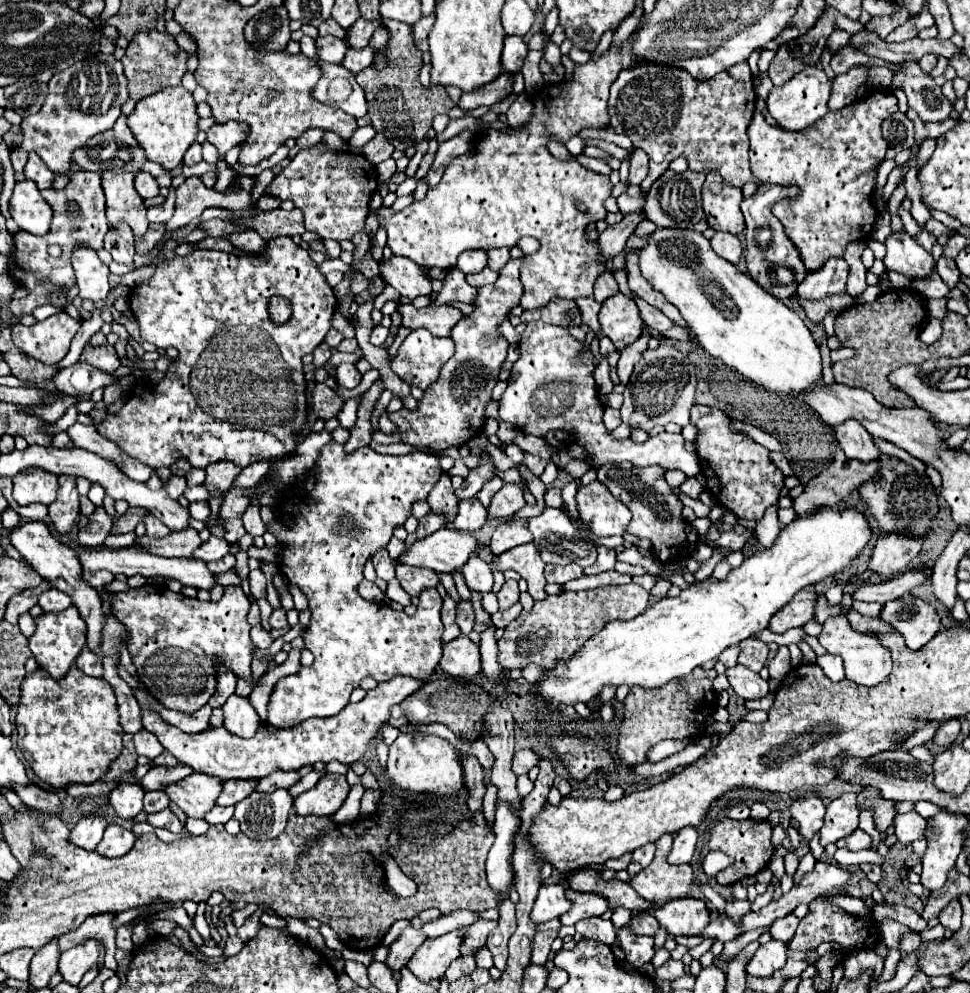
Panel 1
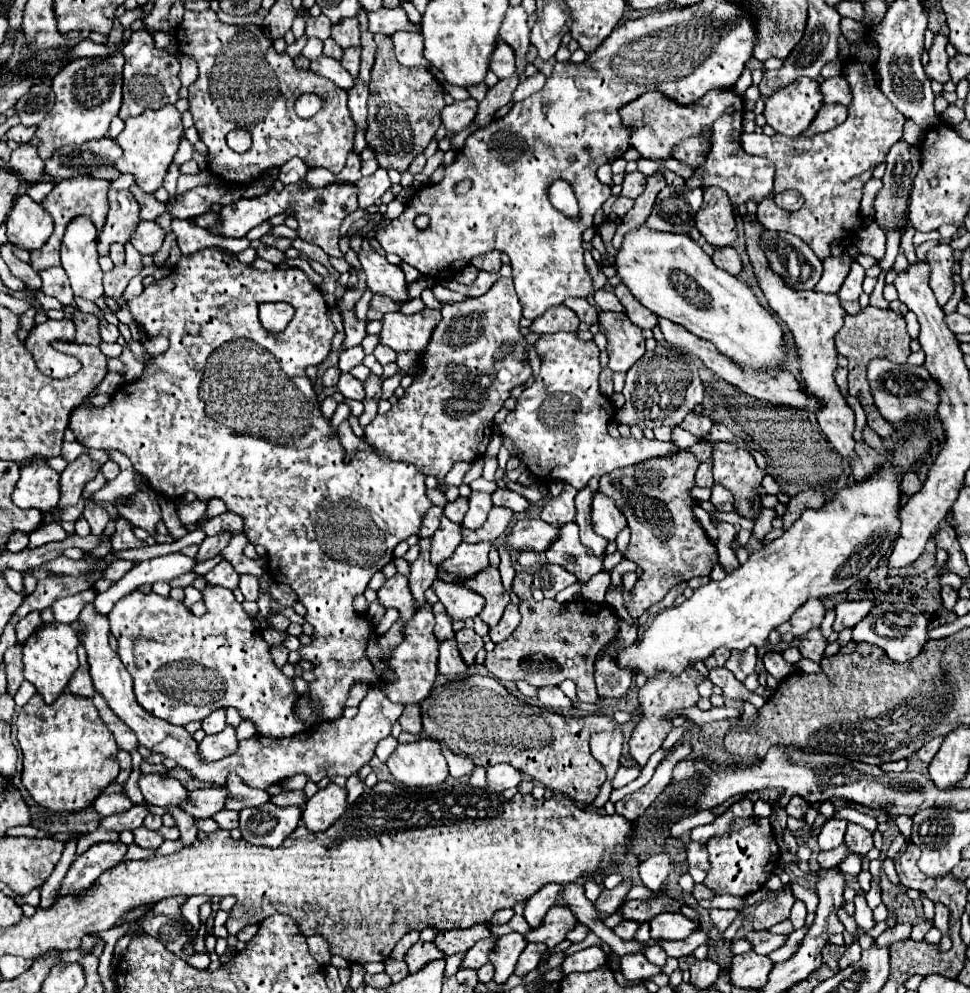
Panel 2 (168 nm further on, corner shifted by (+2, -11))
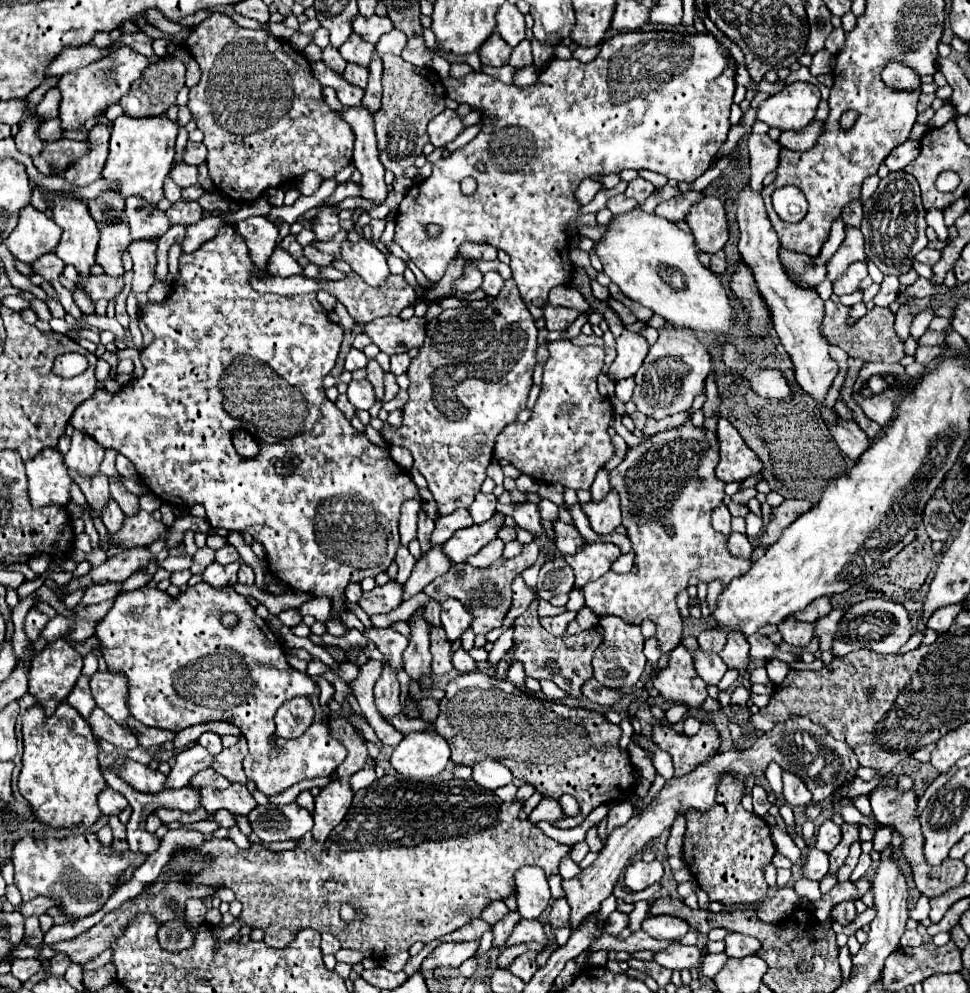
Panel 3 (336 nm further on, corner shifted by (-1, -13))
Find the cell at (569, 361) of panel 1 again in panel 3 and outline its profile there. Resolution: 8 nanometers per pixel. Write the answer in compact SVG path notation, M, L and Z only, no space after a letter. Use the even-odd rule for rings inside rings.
M569 340L547 344L549 360L543 368L541 396L525 424L509 424L495 442L495 458L507 460L539 482L561 482L565 488L591 488L597 470L613 456L607 434L613 418L609 398L597 392L597 376L603 368L601 346L575 346Z

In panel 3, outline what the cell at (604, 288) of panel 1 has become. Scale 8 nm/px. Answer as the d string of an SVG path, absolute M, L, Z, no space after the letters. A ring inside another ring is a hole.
M609 298L609 304L611 304L611 308L617 312L617 316L619 316L625 324L635 324L635 322L637 322L637 318L631 314L631 310L625 308L621 302L617 302L615 298Z

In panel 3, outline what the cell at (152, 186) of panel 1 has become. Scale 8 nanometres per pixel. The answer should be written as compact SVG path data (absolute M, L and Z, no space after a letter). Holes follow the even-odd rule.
M139 196L127 198L125 204L131 240L157 240L171 228L165 212L161 212L157 206L147 204Z

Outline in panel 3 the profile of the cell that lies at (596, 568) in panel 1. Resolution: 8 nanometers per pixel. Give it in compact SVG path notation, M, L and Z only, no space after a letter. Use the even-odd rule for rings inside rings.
M603 468L601 472L597 472L595 482L593 482L593 486L591 486L593 500L601 500L601 496L605 496L609 490L611 490L611 484L609 484L609 470Z

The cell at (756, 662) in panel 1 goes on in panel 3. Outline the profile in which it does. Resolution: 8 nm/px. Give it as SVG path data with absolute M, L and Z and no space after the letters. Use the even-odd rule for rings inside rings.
M727 636L727 644L719 654L723 662L729 668L737 668L739 672L745 672L749 666L749 642L745 636Z

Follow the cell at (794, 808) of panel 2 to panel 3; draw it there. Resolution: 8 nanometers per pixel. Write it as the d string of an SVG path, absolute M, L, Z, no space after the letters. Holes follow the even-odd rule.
M783 772L783 798L789 806L807 806L811 802L811 792L799 776L793 776L793 772Z

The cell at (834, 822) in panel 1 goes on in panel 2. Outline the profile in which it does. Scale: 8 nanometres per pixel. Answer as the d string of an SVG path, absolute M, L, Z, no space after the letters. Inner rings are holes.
M830 818L830 820L822 826L822 830L820 830L820 834L818 834L820 850L834 850L834 848L838 848L840 844L844 844L846 826L848 826L848 820Z

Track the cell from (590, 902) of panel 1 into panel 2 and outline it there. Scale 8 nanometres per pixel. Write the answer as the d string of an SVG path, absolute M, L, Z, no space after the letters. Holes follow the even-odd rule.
M556 904L548 910L542 926L534 928L526 934L528 942L544 942L548 948L554 948L562 940L566 940L566 934L576 926L578 918L566 904Z

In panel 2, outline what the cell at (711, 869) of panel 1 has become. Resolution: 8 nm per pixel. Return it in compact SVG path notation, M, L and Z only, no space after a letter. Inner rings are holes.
M692 842L692 844L688 846L686 854L688 854L688 864L690 864L692 868L700 868L700 870L704 870L704 872L710 872L708 852L706 852L704 846L700 846L698 842Z

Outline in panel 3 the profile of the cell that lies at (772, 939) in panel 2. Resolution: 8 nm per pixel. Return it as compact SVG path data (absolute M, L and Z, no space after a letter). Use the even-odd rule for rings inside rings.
M729 932L725 936L725 954L729 958L743 958L749 954L757 954L759 948L761 948L761 944L753 936L745 936L745 934L737 934L737 932Z

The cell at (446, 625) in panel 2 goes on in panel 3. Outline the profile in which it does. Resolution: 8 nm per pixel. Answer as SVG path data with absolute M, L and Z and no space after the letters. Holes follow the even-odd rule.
M427 602L425 606L423 606L423 616L425 616L425 620L429 620L429 622L433 622L435 626L441 626L441 622L439 622L439 614L441 614L441 604L439 602Z

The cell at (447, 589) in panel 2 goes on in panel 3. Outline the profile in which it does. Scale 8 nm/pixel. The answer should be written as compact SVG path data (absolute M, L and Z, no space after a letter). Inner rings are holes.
M445 600L441 606L443 606L441 626L443 626L445 634L447 634L447 640L449 642L455 642L469 628L473 616L457 600Z

